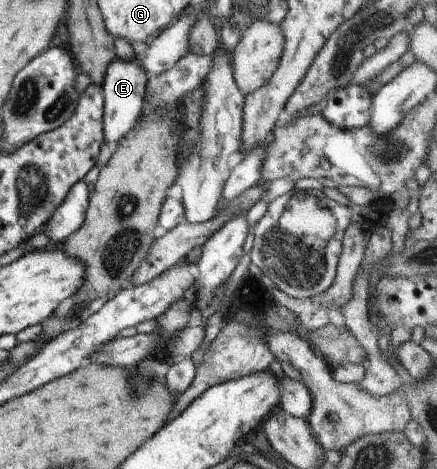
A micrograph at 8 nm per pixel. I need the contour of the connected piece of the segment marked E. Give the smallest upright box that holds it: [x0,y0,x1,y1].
[100,56,148,148]

